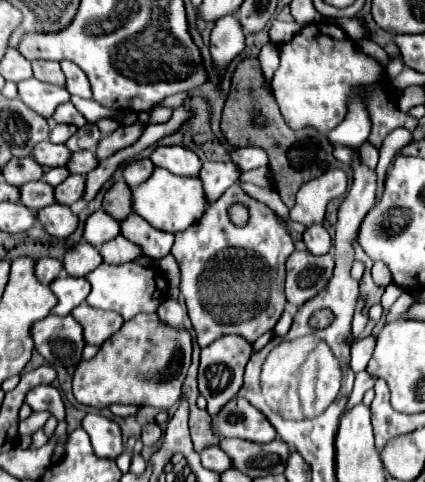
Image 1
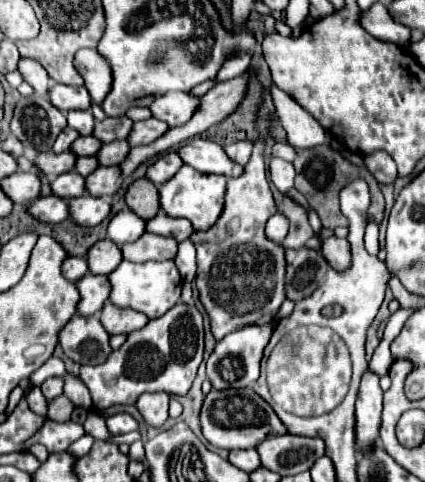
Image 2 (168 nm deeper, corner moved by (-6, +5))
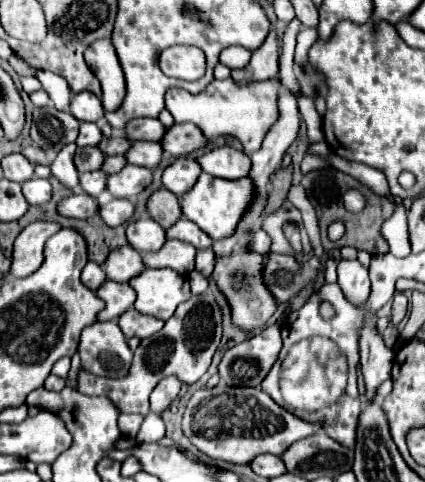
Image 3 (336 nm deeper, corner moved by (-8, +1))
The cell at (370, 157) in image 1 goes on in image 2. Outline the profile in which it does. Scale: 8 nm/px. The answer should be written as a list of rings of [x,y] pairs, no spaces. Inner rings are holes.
[[[374,151],[374,153],[364,155],[364,165],[380,183],[394,183],[396,175],[398,175],[396,163],[384,151]]]

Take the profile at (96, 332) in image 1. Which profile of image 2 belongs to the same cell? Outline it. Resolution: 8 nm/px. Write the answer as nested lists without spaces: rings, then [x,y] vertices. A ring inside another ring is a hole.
[[[106,303],[100,311],[100,323],[106,327],[110,335],[120,335],[120,333],[132,333],[136,329],[142,329],[146,325],[148,317],[144,313],[138,313],[134,309],[122,309],[112,303]]]

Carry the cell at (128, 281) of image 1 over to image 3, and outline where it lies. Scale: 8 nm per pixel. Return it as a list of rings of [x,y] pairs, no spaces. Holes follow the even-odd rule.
[[[146,269],[142,275],[134,277],[130,285],[136,291],[134,307],[162,321],[170,319],[176,307],[192,295],[188,277],[172,269]]]

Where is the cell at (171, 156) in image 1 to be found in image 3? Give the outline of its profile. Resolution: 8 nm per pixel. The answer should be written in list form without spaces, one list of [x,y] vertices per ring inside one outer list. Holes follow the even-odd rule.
[[[218,147],[198,159],[202,165],[202,171],[222,177],[222,179],[242,179],[250,173],[252,161],[244,151],[238,151],[234,147]]]

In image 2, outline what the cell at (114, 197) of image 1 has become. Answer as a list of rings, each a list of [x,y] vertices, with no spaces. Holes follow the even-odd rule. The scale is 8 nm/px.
[[[136,179],[128,185],[124,201],[142,219],[152,219],[158,213],[158,189],[148,179]]]

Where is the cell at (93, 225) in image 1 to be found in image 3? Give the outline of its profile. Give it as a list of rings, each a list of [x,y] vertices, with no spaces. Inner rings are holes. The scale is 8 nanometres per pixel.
[[[138,219],[126,229],[128,243],[142,253],[158,251],[166,241],[166,231],[154,219]]]

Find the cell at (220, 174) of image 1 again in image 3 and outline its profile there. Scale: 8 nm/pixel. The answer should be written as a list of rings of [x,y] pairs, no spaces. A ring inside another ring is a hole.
[[[232,77],[224,81],[212,81],[202,93],[192,95],[184,89],[168,89],[166,91],[166,109],[172,113],[176,123],[192,121],[202,129],[208,139],[222,135],[236,137],[244,153],[254,153],[260,145],[268,129],[276,123],[280,117],[278,111],[278,91],[280,91],[280,79],[266,79],[260,83],[246,83],[236,85]]]

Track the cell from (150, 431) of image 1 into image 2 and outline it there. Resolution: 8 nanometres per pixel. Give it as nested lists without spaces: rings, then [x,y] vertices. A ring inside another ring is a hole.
[[[144,393],[138,397],[136,409],[144,417],[148,427],[162,427],[168,419],[168,395],[166,393]]]

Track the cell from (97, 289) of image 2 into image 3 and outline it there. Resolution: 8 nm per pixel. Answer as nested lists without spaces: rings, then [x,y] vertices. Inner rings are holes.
[[[106,281],[98,289],[98,297],[106,303],[104,311],[98,315],[98,321],[116,321],[118,315],[128,311],[136,301],[136,291],[128,283]]]

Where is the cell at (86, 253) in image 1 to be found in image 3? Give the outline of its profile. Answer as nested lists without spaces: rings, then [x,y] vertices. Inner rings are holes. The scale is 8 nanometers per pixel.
[[[126,245],[126,247],[118,247],[114,249],[106,263],[104,263],[106,275],[112,281],[118,283],[128,283],[132,277],[140,275],[140,271],[144,271],[144,261],[142,261],[142,253],[134,251],[134,247]]]

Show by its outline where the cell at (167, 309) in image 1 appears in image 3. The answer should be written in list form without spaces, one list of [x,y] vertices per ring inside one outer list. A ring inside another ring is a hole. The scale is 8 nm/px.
[[[194,269],[188,277],[190,277],[190,285],[192,285],[192,293],[194,295],[200,295],[200,293],[204,293],[208,289],[208,279],[200,271]]]

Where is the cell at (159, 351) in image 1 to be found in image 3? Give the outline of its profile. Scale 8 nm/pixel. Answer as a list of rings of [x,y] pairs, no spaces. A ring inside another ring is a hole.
[[[194,295],[182,303],[176,313],[166,321],[162,331],[146,337],[136,349],[130,373],[124,379],[96,377],[84,369],[78,371],[78,391],[84,395],[106,395],[122,413],[142,413],[146,415],[148,397],[152,389],[168,375],[180,377],[182,383],[196,383],[210,367],[212,355],[216,353],[222,339],[222,309],[214,295]]]

